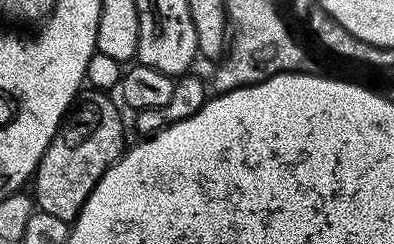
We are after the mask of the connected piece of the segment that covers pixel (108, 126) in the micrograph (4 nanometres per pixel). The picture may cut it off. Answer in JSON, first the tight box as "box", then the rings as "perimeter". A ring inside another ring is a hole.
{"box":[33,90,125,222],"perimeter":[[[94,90],[88,93],[87,100],[80,99],[74,105],[53,142],[49,142],[33,177],[33,199],[38,211],[68,222],[76,220],[97,182],[125,151],[120,105],[115,105],[110,95]]]}

